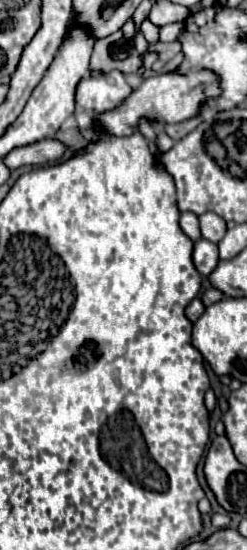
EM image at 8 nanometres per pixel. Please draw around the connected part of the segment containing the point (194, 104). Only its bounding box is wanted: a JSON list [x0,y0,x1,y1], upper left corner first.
[75,62,219,136]

